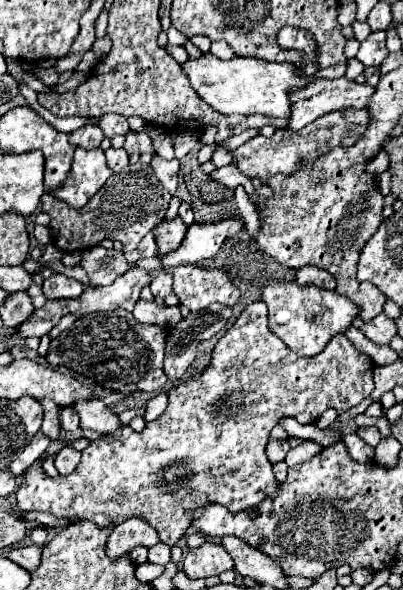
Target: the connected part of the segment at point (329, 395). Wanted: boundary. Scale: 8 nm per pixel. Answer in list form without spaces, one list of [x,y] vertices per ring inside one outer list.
[[[257,301],[237,317],[233,331],[227,331],[219,339],[213,349],[211,365],[169,389],[169,403],[159,419],[145,423],[141,433],[135,433],[129,425],[125,425],[117,433],[93,441],[83,451],[81,463],[71,475],[47,477],[41,465],[43,461],[37,459],[23,473],[23,483],[17,491],[17,507],[21,507],[23,513],[37,509],[57,517],[85,519],[95,523],[99,529],[109,529],[129,517],[141,517],[159,533],[161,543],[173,547],[189,529],[195,509],[209,503],[221,503],[229,511],[237,513],[255,507],[277,491],[279,483],[273,477],[271,463],[265,457],[265,437],[269,437],[271,429],[283,417],[293,417],[303,425],[315,423],[325,409],[345,413],[369,397],[373,389],[371,359],[357,351],[345,335],[333,337],[327,349],[317,357],[299,357],[271,333],[267,325],[267,305]]]

